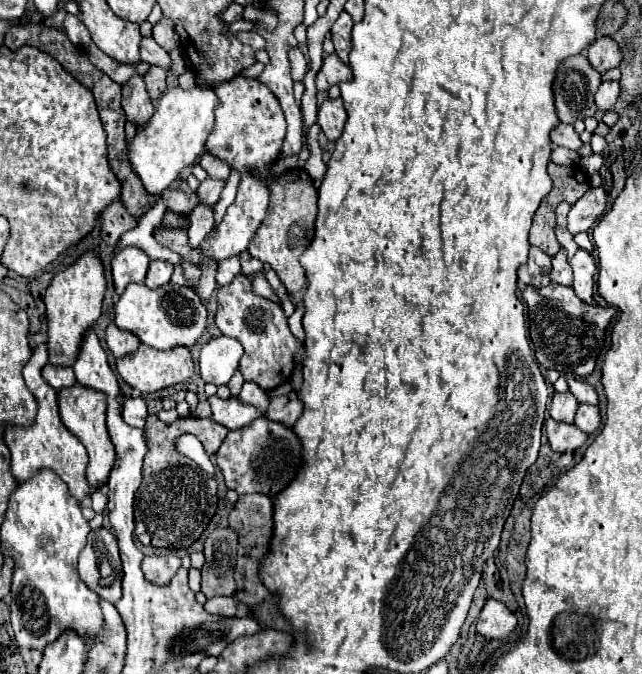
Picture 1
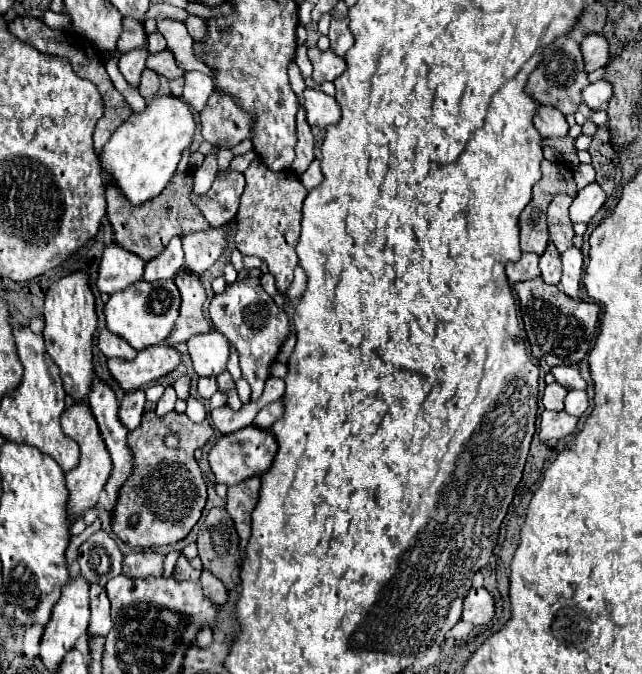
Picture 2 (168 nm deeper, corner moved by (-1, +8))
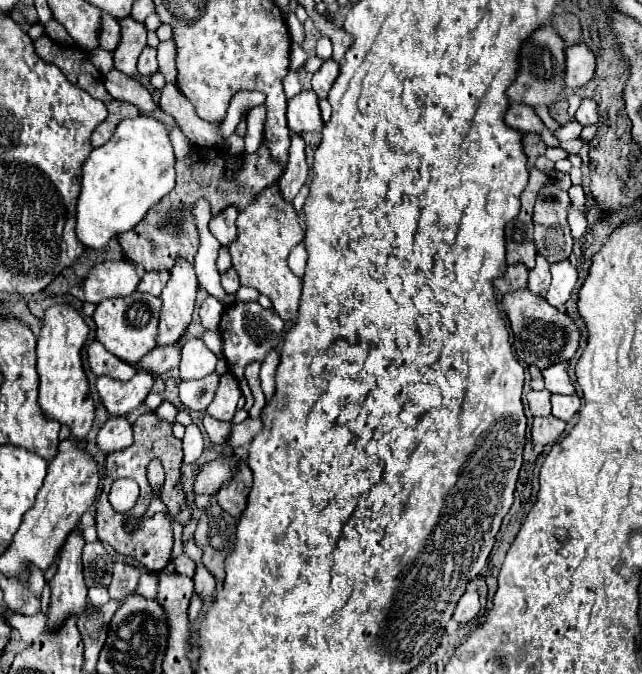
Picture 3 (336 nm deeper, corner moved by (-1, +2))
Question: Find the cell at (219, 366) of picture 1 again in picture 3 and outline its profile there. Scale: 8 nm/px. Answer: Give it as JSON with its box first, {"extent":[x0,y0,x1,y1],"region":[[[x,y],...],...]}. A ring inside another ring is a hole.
{"extent":[179,339,217,379],"region":[[[187,339],[181,347],[181,363],[179,375],[181,379],[201,379],[215,371],[217,355],[201,341],[201,339]]]}

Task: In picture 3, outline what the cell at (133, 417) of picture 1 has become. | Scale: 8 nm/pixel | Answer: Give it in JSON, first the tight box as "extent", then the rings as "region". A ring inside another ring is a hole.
{"extent":[95,417,133,455],"region":[[[109,417],[99,429],[95,443],[103,455],[127,449],[133,443],[133,429],[127,417]]]}

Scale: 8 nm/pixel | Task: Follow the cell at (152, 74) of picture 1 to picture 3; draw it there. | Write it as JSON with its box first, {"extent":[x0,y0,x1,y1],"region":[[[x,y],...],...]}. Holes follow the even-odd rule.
{"extent":[105,69,157,113],"region":[[[111,69],[105,75],[105,89],[113,99],[119,101],[127,101],[131,105],[135,105],[139,109],[139,113],[151,113],[157,105],[153,103],[149,91],[145,87],[141,87],[133,77],[123,75],[117,69]]]}

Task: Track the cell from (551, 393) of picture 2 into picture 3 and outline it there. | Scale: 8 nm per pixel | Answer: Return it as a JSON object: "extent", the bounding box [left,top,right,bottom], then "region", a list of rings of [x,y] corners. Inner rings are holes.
{"extent":[525,391,551,415],"region":[[[529,391],[525,395],[525,403],[531,411],[531,415],[551,415],[551,393],[549,391]]]}

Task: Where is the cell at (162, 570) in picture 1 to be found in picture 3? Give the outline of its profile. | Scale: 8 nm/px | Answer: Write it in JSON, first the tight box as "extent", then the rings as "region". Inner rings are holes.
{"extent":[109,563,141,601],"region":[[[115,563],[113,567],[113,579],[109,583],[109,595],[111,599],[123,601],[127,595],[131,595],[137,587],[141,571],[137,567],[125,565],[125,563]]]}

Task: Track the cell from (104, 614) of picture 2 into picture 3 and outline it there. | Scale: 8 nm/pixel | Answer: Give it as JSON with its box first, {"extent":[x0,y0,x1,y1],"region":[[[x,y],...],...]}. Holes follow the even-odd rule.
{"extent":[89,587,109,605],"region":[[[91,587],[91,589],[89,589],[89,601],[91,601],[93,605],[103,605],[103,603],[107,603],[107,601],[109,601],[107,589],[103,589],[103,587]]]}

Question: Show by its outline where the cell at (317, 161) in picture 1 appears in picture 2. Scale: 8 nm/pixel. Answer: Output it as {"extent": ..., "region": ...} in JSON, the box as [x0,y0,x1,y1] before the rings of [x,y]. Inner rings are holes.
{"extent":[301,159,323,189],"region":[[[315,159],[315,161],[307,167],[307,171],[301,175],[301,181],[303,181],[303,185],[307,185],[307,189],[313,189],[313,187],[317,187],[317,185],[323,181],[323,173],[321,173],[319,159]]]}

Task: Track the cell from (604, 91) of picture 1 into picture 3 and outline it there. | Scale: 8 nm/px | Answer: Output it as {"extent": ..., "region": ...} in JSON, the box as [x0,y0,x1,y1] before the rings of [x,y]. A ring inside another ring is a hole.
{"extent":[575,99,599,127],"region":[[[583,99],[581,105],[579,105],[579,109],[577,109],[577,113],[575,113],[575,121],[585,127],[585,125],[595,125],[597,119],[599,119],[599,115],[597,115],[595,101]]]}

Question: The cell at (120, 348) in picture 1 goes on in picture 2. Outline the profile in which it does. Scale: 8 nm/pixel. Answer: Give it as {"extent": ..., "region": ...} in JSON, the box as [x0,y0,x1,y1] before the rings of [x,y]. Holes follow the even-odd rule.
{"extent":[99,329,137,359],"region":[[[103,329],[99,333],[99,349],[103,351],[105,357],[133,359],[137,355],[137,351],[131,349],[131,345],[127,345],[127,341],[123,341],[123,337],[115,337],[109,329]]]}

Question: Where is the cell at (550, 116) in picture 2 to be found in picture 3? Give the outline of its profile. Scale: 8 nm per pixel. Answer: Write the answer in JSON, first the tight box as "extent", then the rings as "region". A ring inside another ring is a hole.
{"extent":[505,103,543,133],"region":[[[509,103],[509,109],[505,113],[505,123],[511,129],[517,129],[521,133],[537,133],[543,129],[543,121],[535,115],[533,107]]]}

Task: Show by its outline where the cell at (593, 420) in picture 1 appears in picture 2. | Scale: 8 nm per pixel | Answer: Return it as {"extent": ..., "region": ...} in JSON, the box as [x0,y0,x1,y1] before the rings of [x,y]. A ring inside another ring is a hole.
{"extent":[565,391,587,417],"region":[[[569,391],[565,399],[565,411],[573,417],[581,417],[587,409],[587,393],[585,391]]]}

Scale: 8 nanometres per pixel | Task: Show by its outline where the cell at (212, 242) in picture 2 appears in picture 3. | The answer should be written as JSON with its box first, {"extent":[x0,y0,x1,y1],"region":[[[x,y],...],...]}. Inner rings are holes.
{"extent":[155,259,197,347],"region":[[[179,259],[177,265],[171,269],[171,279],[161,293],[163,307],[159,311],[159,335],[155,339],[157,347],[175,345],[183,339],[191,323],[195,295],[197,295],[197,281],[193,263]]]}

